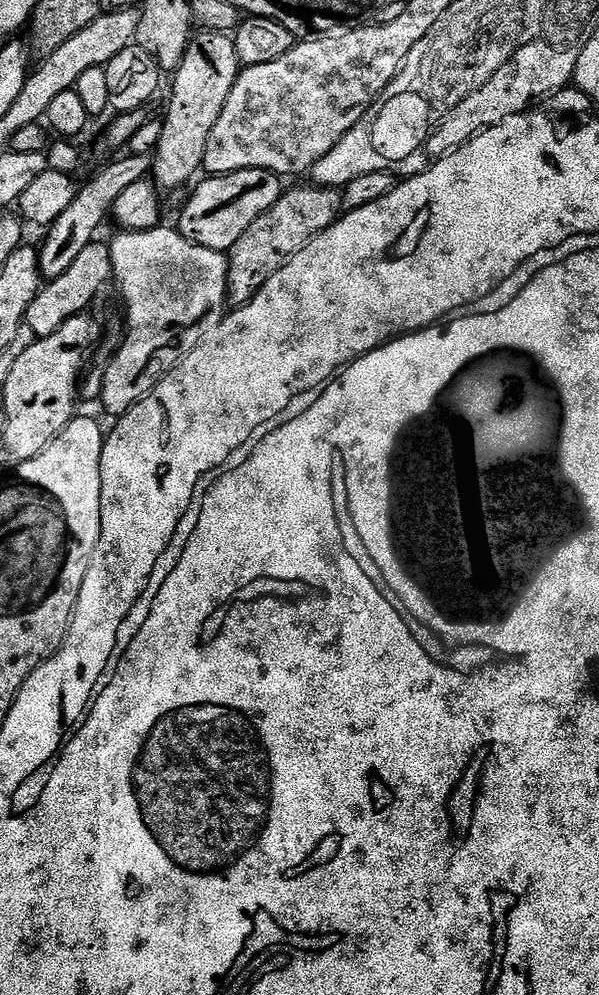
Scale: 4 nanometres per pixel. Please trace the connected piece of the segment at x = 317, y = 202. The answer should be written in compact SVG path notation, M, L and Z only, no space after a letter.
M289 187L252 223L246 234L234 242L234 246L226 254L228 258L228 304L243 306L254 299L262 290L262 286L277 274L283 273L284 267L292 263L311 240L318 234L327 232L334 221L340 219L344 212L344 197L339 188Z

